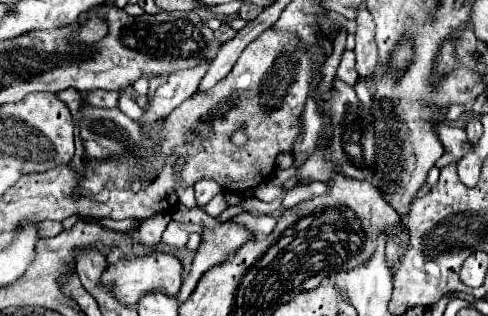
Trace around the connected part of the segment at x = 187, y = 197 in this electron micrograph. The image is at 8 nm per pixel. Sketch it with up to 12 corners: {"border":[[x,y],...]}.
{"border":[[180,187],[176,192],[185,207],[197,207],[193,187]]}

